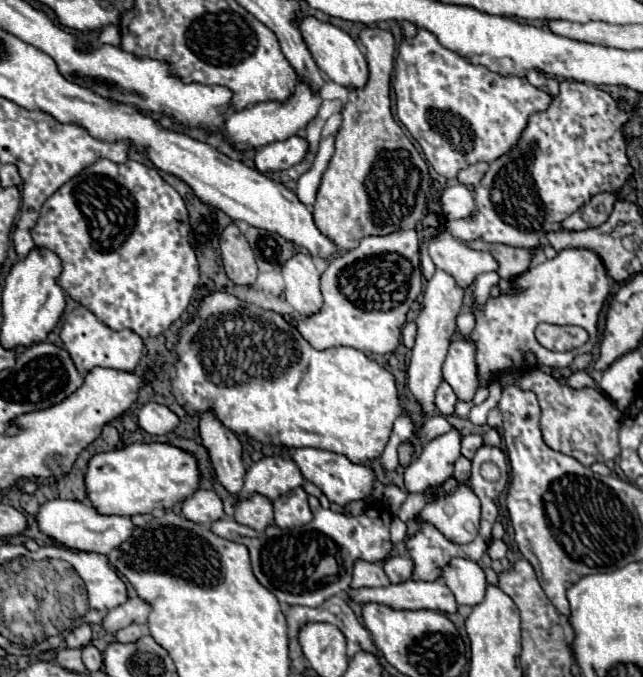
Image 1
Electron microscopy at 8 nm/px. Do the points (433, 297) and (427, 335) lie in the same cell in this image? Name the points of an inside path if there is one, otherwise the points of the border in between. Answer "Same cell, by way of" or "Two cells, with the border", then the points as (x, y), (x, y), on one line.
Same cell, by way of (433, 316)

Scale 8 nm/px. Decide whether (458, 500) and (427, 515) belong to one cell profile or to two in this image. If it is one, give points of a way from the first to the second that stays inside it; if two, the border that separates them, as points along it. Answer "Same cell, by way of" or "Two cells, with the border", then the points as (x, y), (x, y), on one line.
Same cell, by way of (437, 507)

